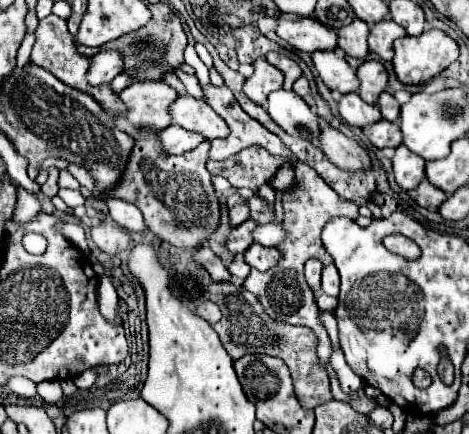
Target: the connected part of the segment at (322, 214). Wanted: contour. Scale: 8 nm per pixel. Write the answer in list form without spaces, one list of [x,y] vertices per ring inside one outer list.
[[[296,163],[294,165],[294,185],[286,193],[282,193],[282,207],[284,207],[284,229],[288,231],[286,241],[278,245],[278,249],[282,251],[282,261],[266,273],[252,271],[246,277],[244,287],[260,299],[260,303],[264,305],[266,313],[272,319],[286,321],[286,323],[292,323],[292,325],[306,325],[306,327],[312,327],[316,331],[316,335],[320,339],[318,357],[320,357],[320,361],[326,363],[326,371],[328,371],[328,377],[330,377],[330,387],[332,387],[334,399],[342,399],[342,401],[350,403],[358,413],[362,411],[364,415],[370,415],[370,411],[374,407],[380,407],[380,405],[374,403],[374,401],[368,401],[368,397],[364,395],[362,389],[358,391],[358,395],[346,395],[340,387],[338,375],[330,367],[332,345],[328,341],[328,333],[324,331],[324,327],[318,321],[318,305],[316,305],[314,291],[308,287],[308,283],[304,279],[304,263],[308,259],[312,259],[312,257],[320,259],[324,265],[332,263],[332,257],[326,253],[326,249],[320,241],[320,233],[322,233],[322,227],[326,225],[326,221],[336,217],[336,215],[358,219],[358,205],[338,197],[338,193],[332,187],[328,187],[326,181],[312,167],[308,167],[306,163]]]

